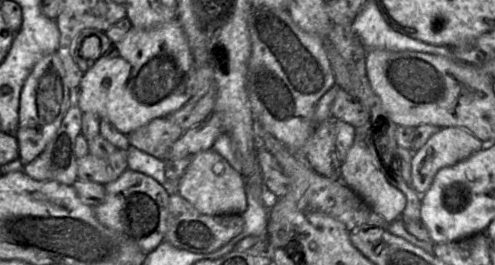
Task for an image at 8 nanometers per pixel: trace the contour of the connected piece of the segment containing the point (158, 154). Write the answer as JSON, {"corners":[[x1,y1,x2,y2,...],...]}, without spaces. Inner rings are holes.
{"corners":[[160,117,151,120,126,136,132,147,156,158,166,159,170,148,184,132,170,118]]}

